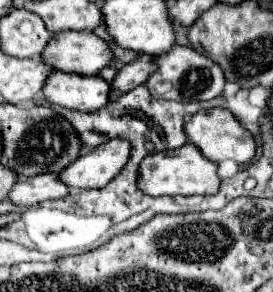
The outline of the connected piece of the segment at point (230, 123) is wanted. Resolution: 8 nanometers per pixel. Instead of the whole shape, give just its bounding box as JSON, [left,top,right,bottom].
[184,108,256,164]

